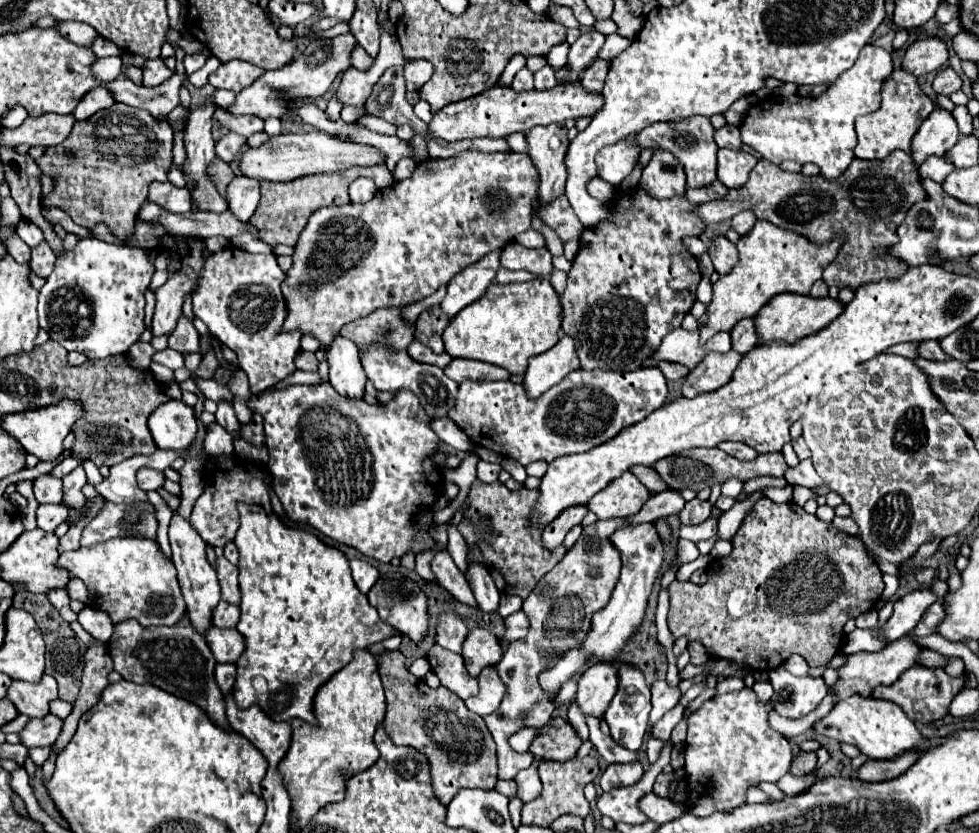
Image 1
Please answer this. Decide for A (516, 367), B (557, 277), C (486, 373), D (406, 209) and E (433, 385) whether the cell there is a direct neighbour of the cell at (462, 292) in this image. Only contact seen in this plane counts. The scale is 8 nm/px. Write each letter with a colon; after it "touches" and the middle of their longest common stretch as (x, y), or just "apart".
A: touches (472, 301)
B: apart
C: apart
D: touches (471, 264)
E: apart

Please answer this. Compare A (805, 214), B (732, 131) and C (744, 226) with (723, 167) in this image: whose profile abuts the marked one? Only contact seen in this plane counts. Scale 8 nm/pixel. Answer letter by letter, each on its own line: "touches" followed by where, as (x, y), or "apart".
A: touches (748, 177)
B: touches (730, 148)
C: apart

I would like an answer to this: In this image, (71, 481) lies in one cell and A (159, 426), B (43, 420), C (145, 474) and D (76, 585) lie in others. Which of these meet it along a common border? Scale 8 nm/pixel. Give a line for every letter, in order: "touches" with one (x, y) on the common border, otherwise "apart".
A: apart
B: apart
C: apart
D: apart

